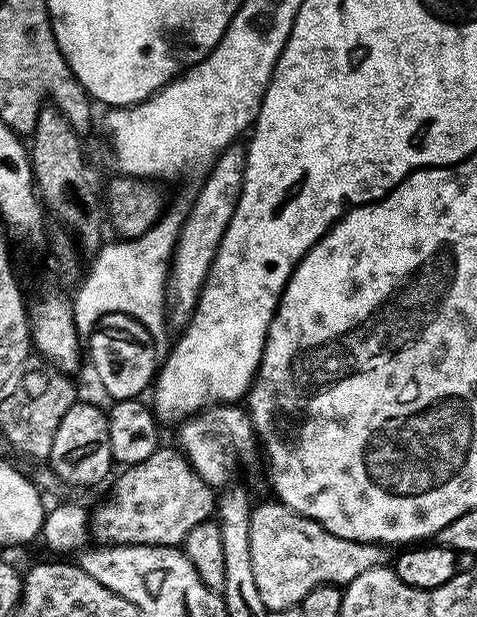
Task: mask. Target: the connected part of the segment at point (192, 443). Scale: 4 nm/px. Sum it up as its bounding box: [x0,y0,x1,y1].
[179,403,258,490]

